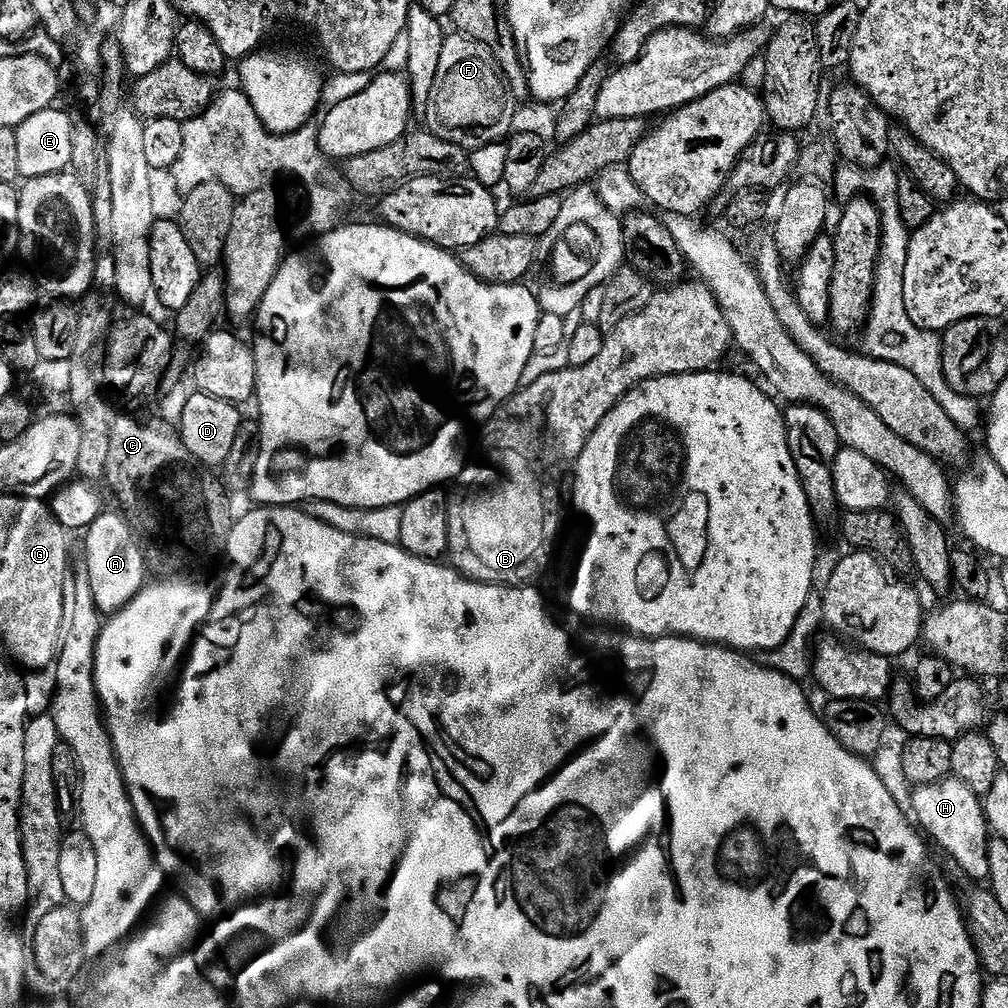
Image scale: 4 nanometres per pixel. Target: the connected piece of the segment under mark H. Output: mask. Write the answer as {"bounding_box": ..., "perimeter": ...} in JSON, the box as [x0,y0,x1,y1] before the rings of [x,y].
{"bounding_box":[911,778,990,882],"perimeter":[[[955,778],[939,780],[937,784],[921,784],[913,792],[916,793],[912,796],[911,815],[915,823],[930,837],[931,843],[937,849],[940,847],[972,882],[987,881],[990,874],[990,829],[984,817],[981,797],[976,796],[974,790],[966,786],[966,782]]]}

